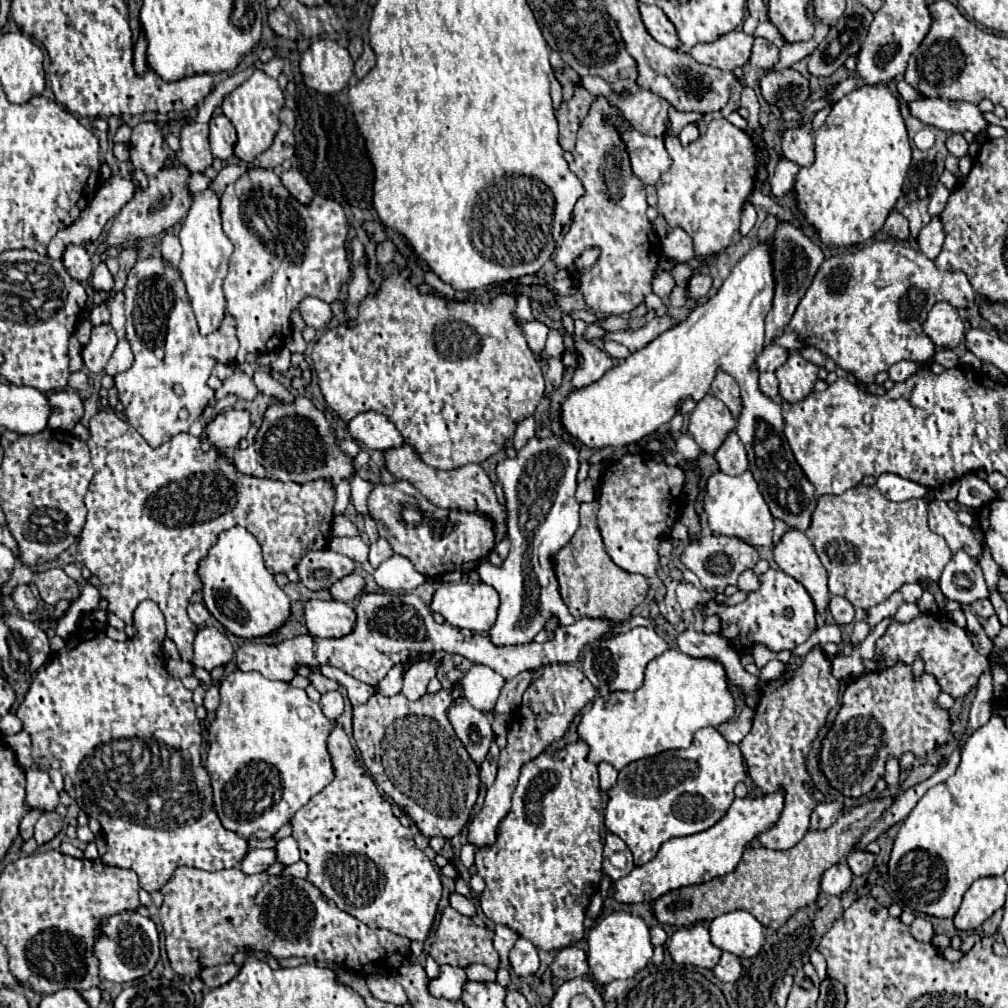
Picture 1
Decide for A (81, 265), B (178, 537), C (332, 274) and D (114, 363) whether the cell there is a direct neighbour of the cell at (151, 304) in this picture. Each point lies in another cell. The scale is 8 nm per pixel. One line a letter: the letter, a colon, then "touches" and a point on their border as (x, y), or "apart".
A: apart
B: touches (146, 440)
C: touches (236, 334)
D: touches (133, 358)

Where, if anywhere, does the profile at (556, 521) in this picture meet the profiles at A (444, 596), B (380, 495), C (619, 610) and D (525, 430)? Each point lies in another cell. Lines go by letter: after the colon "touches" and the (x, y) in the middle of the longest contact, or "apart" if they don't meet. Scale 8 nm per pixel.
A: touches (499, 600)
B: touches (479, 564)
C: touches (554, 569)
D: touches (526, 441)

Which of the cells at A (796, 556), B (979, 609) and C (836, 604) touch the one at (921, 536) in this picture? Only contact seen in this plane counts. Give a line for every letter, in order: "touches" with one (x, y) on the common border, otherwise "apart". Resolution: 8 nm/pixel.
A: touches (820, 561)
B: apart
C: touches (847, 599)

